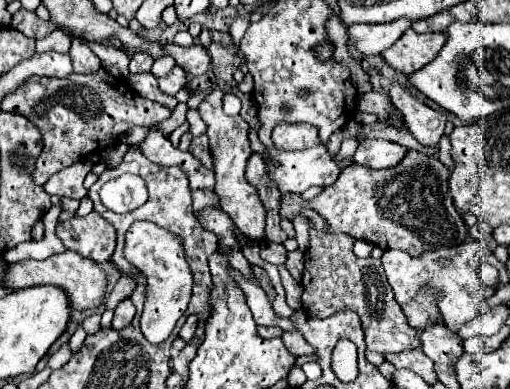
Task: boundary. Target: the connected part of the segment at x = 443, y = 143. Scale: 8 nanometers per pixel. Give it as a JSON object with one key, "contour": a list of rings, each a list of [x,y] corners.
{"contour":[[[444,134],[440,140],[438,158],[448,168],[449,174],[451,174],[454,169],[454,162],[451,158],[450,151],[451,144],[449,137]]]}

